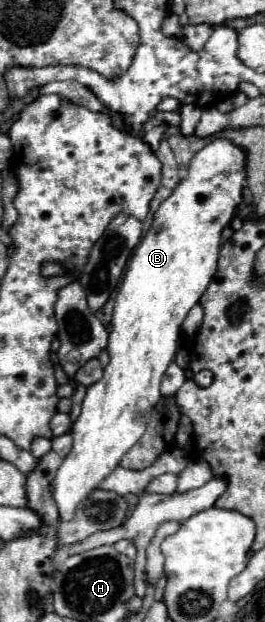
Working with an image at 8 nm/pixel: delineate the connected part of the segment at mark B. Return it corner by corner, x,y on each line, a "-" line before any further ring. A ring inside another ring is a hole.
224,137
204,145
190,159
188,175
158,207
150,231
138,243
114,303
108,341
110,363
104,367
104,377
86,391
82,413
70,431
74,447
52,481
60,519
72,519
78,503
118,467
122,455
144,435
150,411
162,397
160,381
174,361
182,321
212,281
222,229
242,203
246,157
242,147

